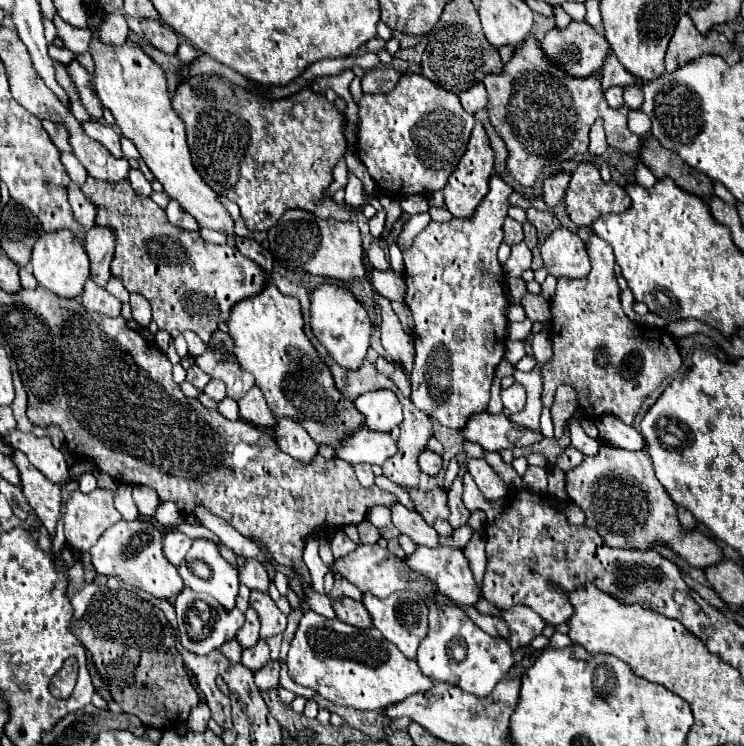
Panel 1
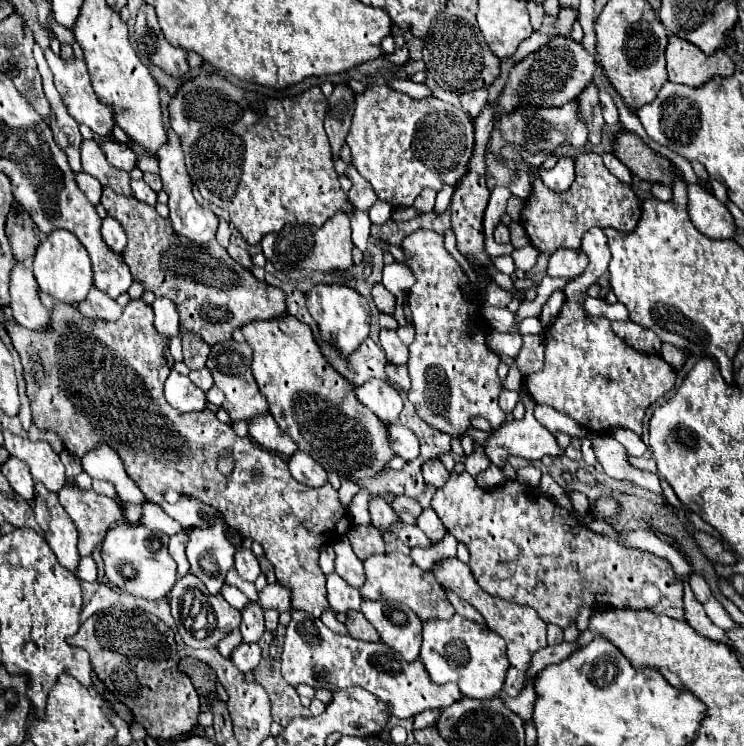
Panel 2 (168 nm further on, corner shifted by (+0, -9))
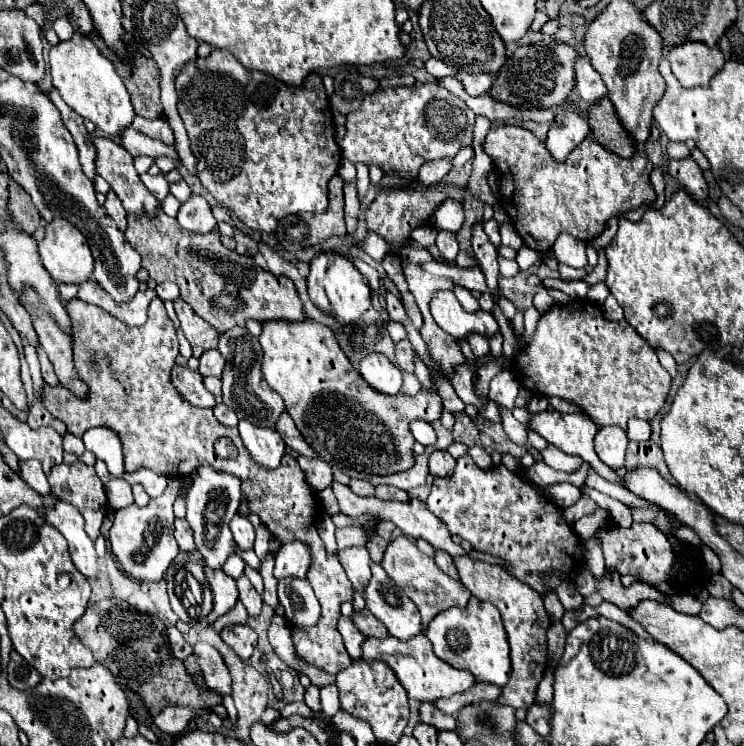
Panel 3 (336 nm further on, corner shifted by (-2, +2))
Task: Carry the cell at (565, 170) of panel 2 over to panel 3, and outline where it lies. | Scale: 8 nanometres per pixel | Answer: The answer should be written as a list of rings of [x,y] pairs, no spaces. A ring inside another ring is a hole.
[[[566,116],[566,124],[558,128],[552,124],[546,140],[546,148],[556,162],[564,162],[570,152],[588,136],[590,126],[586,120],[578,120],[578,116]]]

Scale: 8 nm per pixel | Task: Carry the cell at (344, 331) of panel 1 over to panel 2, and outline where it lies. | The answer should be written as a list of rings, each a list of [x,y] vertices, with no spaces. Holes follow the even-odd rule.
[[[314,285],[310,293],[306,293],[306,305],[310,315],[320,327],[320,333],[326,341],[330,341],[340,353],[348,355],[358,349],[358,345],[368,337],[370,329],[370,307],[368,301],[348,285]]]

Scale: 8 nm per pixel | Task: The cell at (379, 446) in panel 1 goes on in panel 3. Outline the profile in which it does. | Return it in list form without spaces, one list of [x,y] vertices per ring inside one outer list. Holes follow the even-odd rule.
[[[412,420],[410,422],[410,432],[416,438],[416,442],[420,442],[422,446],[430,446],[436,440],[436,434],[426,420]]]

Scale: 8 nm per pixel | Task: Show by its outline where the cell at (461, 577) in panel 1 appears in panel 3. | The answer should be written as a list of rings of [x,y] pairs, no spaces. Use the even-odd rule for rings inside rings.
[[[468,556],[454,558],[454,564],[460,574],[460,582],[472,592],[472,596],[476,596],[482,602],[492,602],[502,614],[502,622],[510,642],[512,676],[510,676],[510,682],[504,686],[498,702],[510,704],[516,710],[518,708],[528,710],[534,702],[536,686],[540,684],[544,676],[544,668],[546,668],[546,630],[550,622],[542,604],[542,596],[538,596],[538,592],[534,592],[528,584],[508,576],[502,566],[472,560]]]

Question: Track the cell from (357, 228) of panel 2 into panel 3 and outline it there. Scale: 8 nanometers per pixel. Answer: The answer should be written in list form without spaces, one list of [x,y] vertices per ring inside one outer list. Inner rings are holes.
[[[356,166],[358,168],[358,180],[356,180],[356,188],[358,188],[358,198],[362,200],[368,192],[370,180],[368,180],[368,168],[366,166]]]

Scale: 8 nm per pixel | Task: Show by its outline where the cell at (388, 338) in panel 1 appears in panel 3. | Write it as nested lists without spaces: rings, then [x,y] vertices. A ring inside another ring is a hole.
[[[390,320],[390,322],[388,322],[388,332],[390,332],[390,338],[392,338],[394,344],[398,344],[400,340],[406,338],[406,330],[404,330],[404,326],[402,326],[400,322]]]

